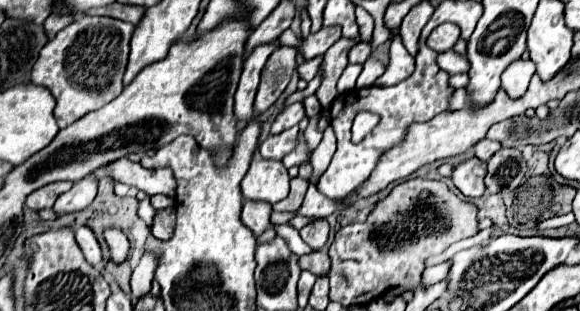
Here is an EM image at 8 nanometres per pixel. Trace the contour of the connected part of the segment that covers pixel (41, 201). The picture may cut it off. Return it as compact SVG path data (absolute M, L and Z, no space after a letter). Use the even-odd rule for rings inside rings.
M58 181L58 183L50 183L46 187L40 187L36 189L34 193L30 193L26 197L26 207L34 209L34 211L40 211L40 209L46 209L46 207L52 207L54 205L54 199L68 191L72 187L72 181Z

